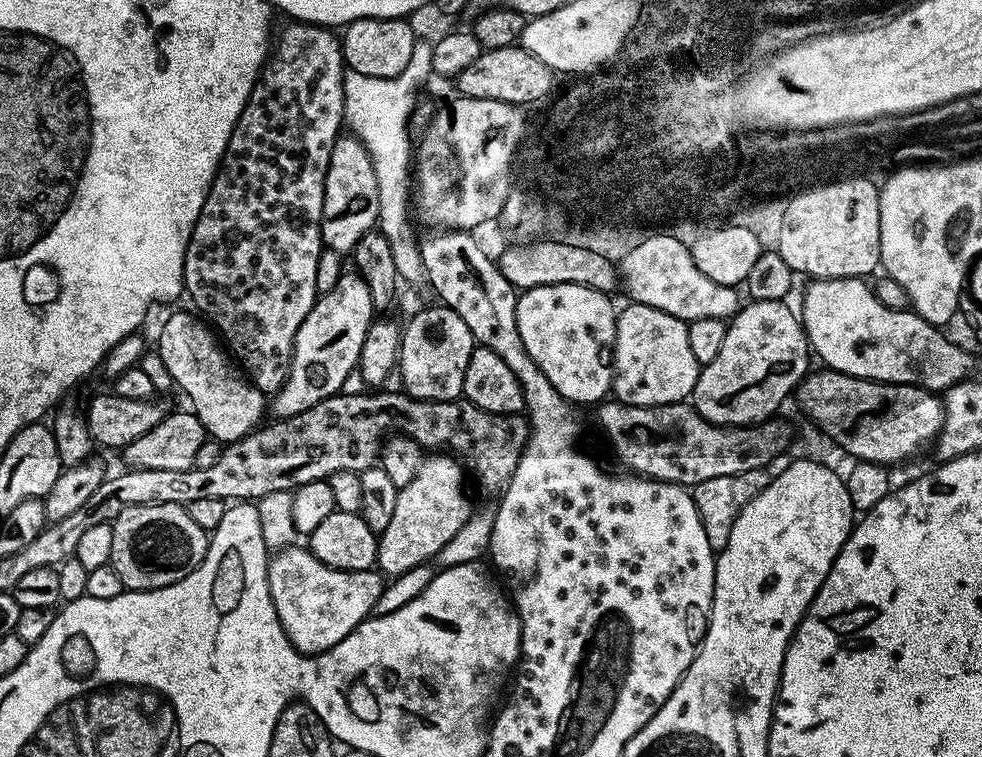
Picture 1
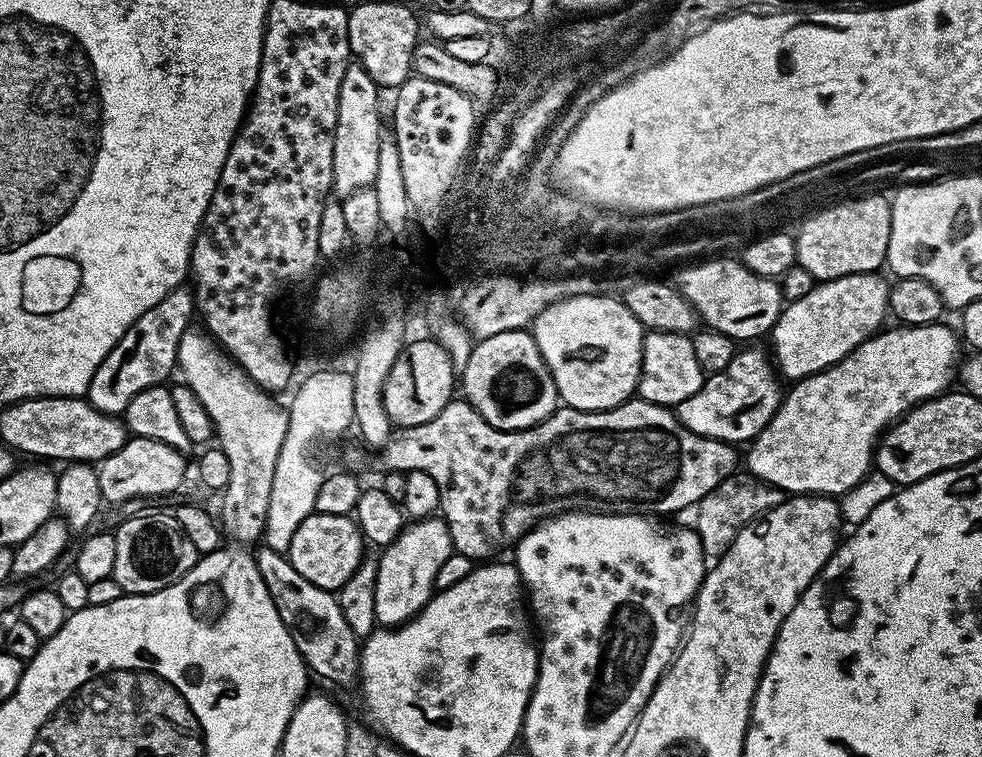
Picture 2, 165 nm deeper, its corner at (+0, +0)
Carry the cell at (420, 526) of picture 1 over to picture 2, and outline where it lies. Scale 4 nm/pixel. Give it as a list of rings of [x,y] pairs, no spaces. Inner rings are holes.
[[[443,519],[417,520],[405,526],[398,538],[379,553],[376,563],[374,610],[377,625],[398,628],[419,614],[434,595],[436,575],[442,562],[446,562],[453,551],[450,530]]]

